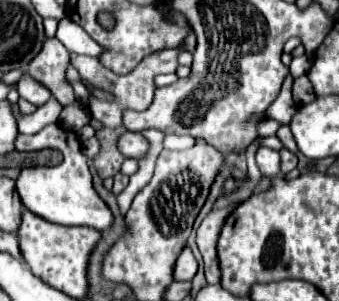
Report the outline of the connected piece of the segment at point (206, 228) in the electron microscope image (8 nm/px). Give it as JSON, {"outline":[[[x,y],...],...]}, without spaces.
{"outline":[[[232,207],[208,213],[206,219],[200,223],[198,235],[196,235],[198,249],[200,249],[202,257],[204,257],[206,279],[208,279],[208,283],[212,283],[212,285],[218,283],[218,279],[220,279],[220,269],[218,269],[218,259],[216,259],[216,237],[218,237],[218,233],[220,233],[220,225],[224,223],[224,219],[228,217],[230,211],[232,211]]]}

